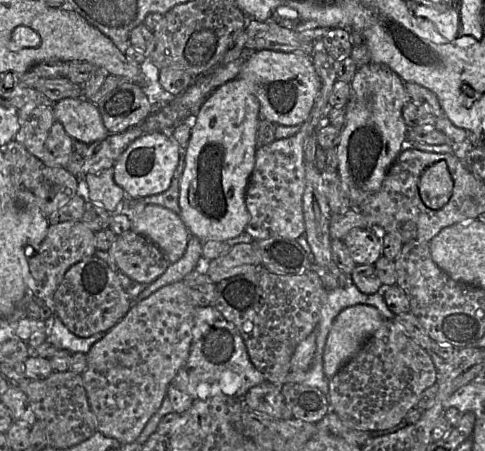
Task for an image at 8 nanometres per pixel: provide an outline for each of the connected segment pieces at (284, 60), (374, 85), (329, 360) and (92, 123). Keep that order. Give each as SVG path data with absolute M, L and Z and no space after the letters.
M274 50L255 51L237 78L251 81L260 102L260 116L276 125L300 126L309 117L320 91L320 79L311 56Z
M373 62L357 69L350 86L346 120L337 145L337 171L351 207L358 207L380 189L387 170L406 146L409 128L402 109L410 101L410 96L401 77L388 67Z
M357 304L342 310L328 334L323 369L330 380L354 357L385 319L373 306Z
M85 98L61 99L52 104L52 109L57 120L73 140L89 145L109 135L98 106Z

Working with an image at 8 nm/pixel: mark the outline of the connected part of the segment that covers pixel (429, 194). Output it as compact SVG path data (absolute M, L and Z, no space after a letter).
M445 161L433 163L420 177L421 199L431 209L442 208L449 201L452 188L453 181Z

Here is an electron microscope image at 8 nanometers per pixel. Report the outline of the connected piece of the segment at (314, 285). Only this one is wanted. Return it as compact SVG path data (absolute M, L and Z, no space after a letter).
M261 267L217 283L214 307L238 330L252 364L263 374L266 382L282 387L291 370L291 358L297 345L317 329L325 292L321 279L313 269L299 274L278 275Z

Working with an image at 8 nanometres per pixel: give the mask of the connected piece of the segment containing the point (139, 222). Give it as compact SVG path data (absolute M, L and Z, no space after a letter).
M150 204L132 218L131 224L134 232L145 236L162 250L169 263L183 256L191 234L180 215Z

